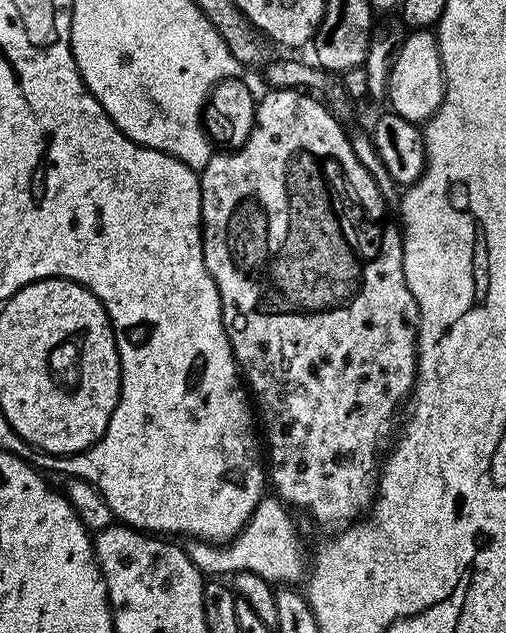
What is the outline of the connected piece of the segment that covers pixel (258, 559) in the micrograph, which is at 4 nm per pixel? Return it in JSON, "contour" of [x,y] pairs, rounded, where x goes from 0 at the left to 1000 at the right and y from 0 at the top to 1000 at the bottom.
{"contour":[[[555,803],[543,804],[540,810],[510,807],[500,820],[443,863],[431,863],[421,856],[375,858],[381,861],[372,861],[370,870],[381,885],[381,893],[401,907],[502,904],[547,926],[571,926],[587,919],[579,916],[591,915],[601,907],[603,885],[595,880],[595,859],[587,855],[579,821],[561,809],[565,804]]]}

